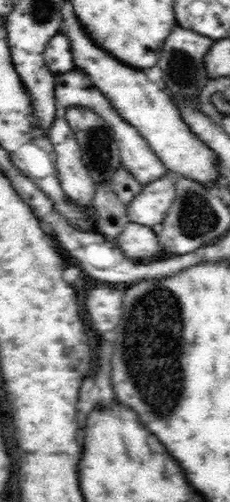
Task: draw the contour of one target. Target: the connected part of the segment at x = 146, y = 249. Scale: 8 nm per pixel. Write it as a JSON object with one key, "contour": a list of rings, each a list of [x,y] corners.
{"contour":[[[128,222],[125,228],[115,237],[115,242],[120,247],[125,258],[143,260],[157,256],[160,242],[151,231],[151,227]]]}

